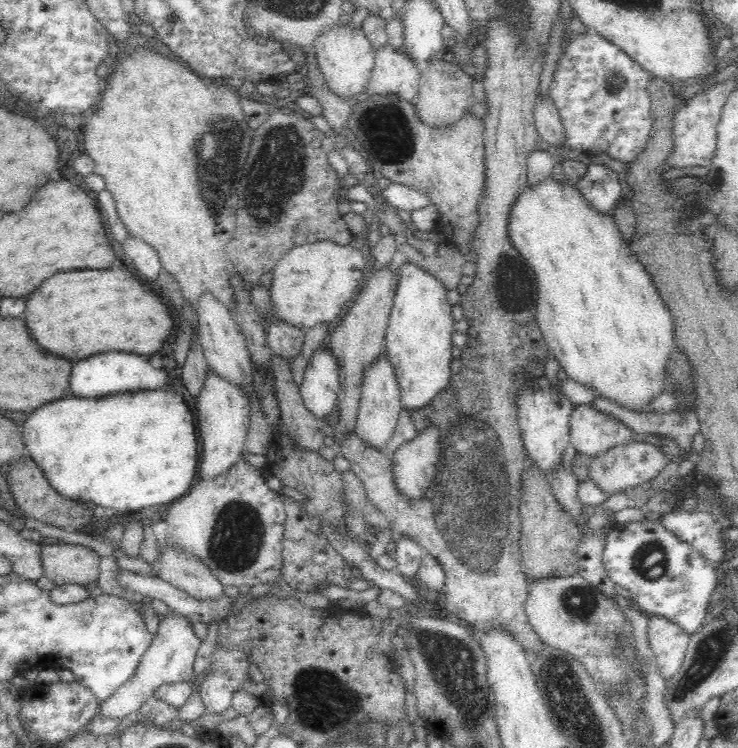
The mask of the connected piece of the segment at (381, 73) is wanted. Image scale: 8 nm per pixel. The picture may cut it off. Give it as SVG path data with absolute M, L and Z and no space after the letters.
M386 43L375 50L375 61L365 94L398 95L415 104L421 71L403 49Z

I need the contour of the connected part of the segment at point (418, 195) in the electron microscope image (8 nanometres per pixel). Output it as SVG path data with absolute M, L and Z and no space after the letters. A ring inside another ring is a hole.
M384 182L378 187L387 204L396 209L412 211L430 205L426 191L391 182Z

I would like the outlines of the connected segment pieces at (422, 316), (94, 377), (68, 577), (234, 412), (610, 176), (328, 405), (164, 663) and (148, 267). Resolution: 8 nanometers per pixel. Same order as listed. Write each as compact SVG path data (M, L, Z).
M411 262L397 268L398 288L385 334L386 351L400 389L402 410L423 408L448 384L451 378L452 305L446 299L447 288L429 272Z
M104 352L94 354L90 358L74 362L72 378L70 378L70 393L76 398L102 398L110 394L142 392L165 388L168 384L168 374L157 362L152 362L149 355L138 355L128 352Z
M58 542L42 545L40 562L54 585L87 585L98 579L100 558L90 547Z
M209 370L198 394L198 427L203 457L199 460L196 481L209 479L230 468L243 454L250 426L249 396L238 385Z
M591 163L584 178L576 183L576 189L598 213L612 213L616 202L625 199L621 176L605 165Z
M322 346L313 352L306 366L299 392L305 408L316 419L333 416L337 409L339 369L338 358L334 357L329 347Z
M176 610L164 614L162 618L159 618L156 633L151 638L146 654L140 658L134 674L122 686L119 686L110 698L99 704L99 714L120 720L132 713L138 715L141 704L146 702L148 697L154 696L154 691L163 684L187 680L196 688L194 666L200 646L200 638L194 633L192 622L188 617Z
M128 234L127 236L128 238L125 238L123 242L127 258L132 259L134 268L138 270L138 274L144 280L152 282L161 271L161 262L158 253L146 241L134 237L134 235Z

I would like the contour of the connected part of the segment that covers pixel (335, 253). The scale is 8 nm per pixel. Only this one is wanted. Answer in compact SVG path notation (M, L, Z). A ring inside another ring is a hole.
M330 239L294 246L271 270L273 278L269 293L274 313L271 320L288 322L304 330L328 324L338 318L356 296L362 286L360 280L366 263L364 249L340 245Z

